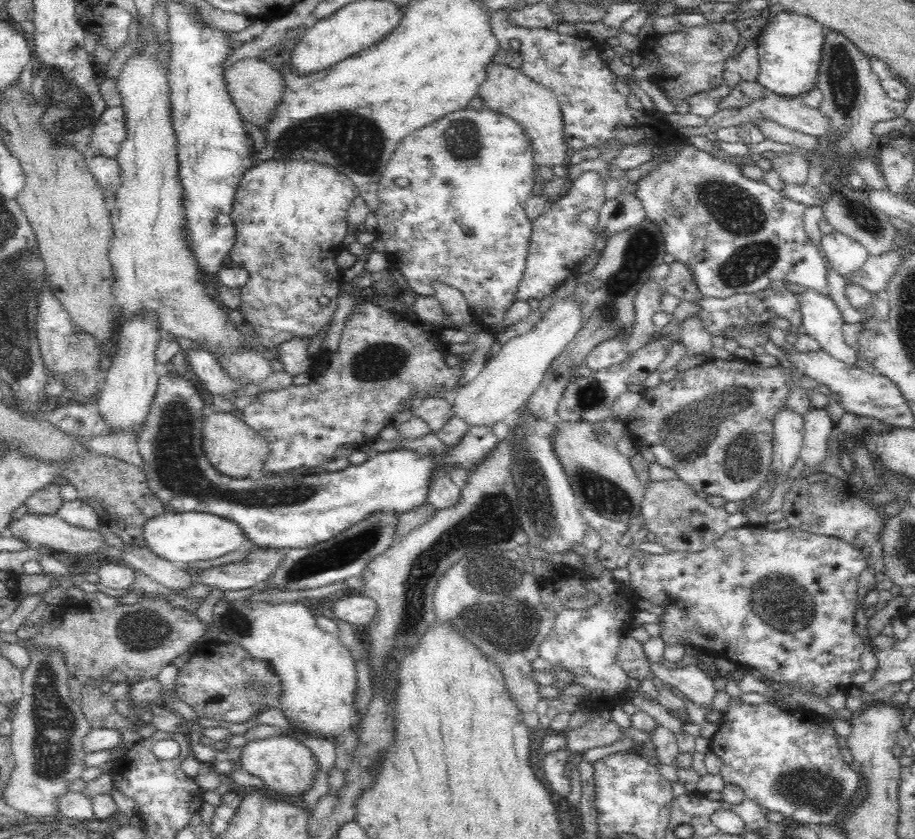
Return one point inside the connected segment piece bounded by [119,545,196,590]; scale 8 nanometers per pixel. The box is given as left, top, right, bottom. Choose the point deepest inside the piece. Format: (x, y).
(173, 576)

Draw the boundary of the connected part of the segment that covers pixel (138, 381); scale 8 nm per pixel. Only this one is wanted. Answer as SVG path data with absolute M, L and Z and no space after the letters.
M140 313L121 322L118 331L117 354L108 369L106 380L100 388L94 409L109 424L108 431L132 428L138 431L146 420L154 400L159 376L156 372L155 353L162 338L156 325L156 315Z

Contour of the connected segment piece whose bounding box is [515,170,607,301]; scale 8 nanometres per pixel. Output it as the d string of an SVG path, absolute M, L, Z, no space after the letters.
M596 171L583 172L572 181L565 196L549 201L544 213L531 221L526 270L515 292L516 301L528 301L529 298L542 300L576 272L580 261L595 251L594 244L599 237L596 232L598 216L607 200L604 195L605 183Z

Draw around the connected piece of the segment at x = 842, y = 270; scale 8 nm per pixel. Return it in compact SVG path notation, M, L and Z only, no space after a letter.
M840 232L822 235L822 248L828 265L844 279L860 271L869 258L868 251L858 241Z

